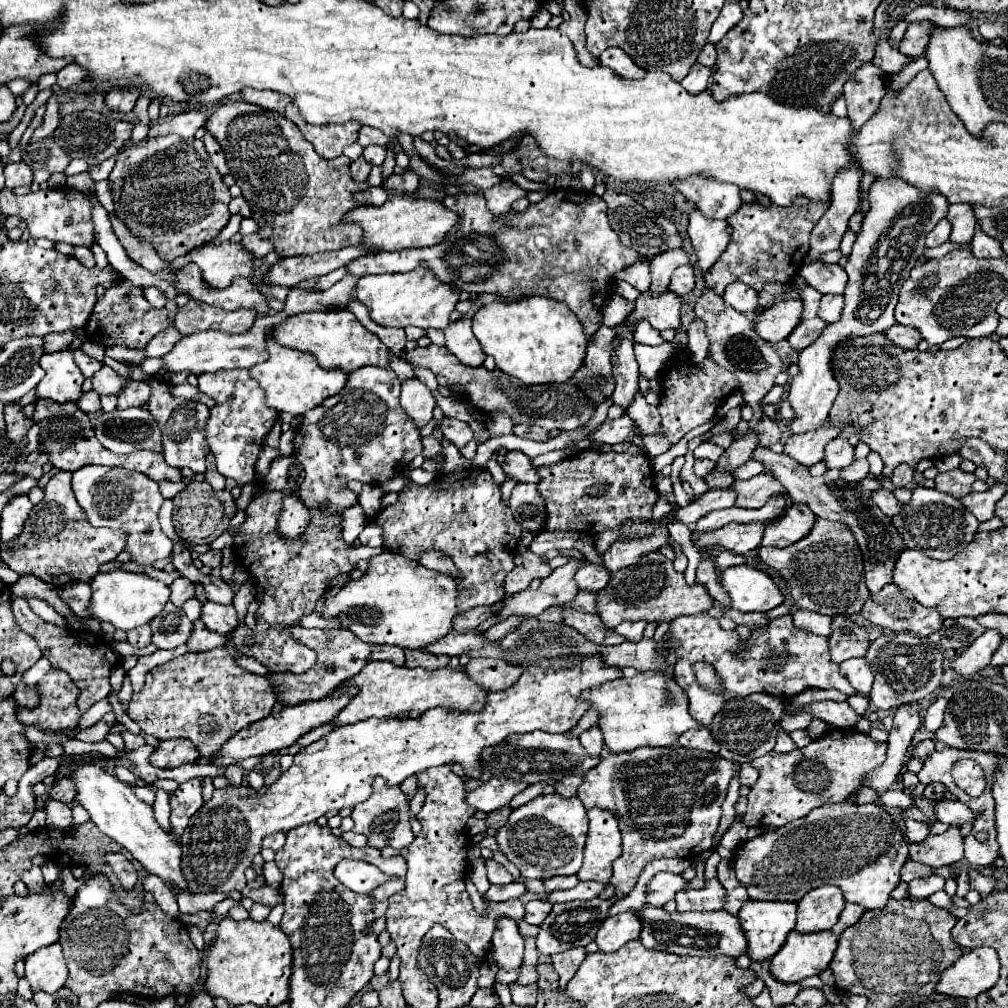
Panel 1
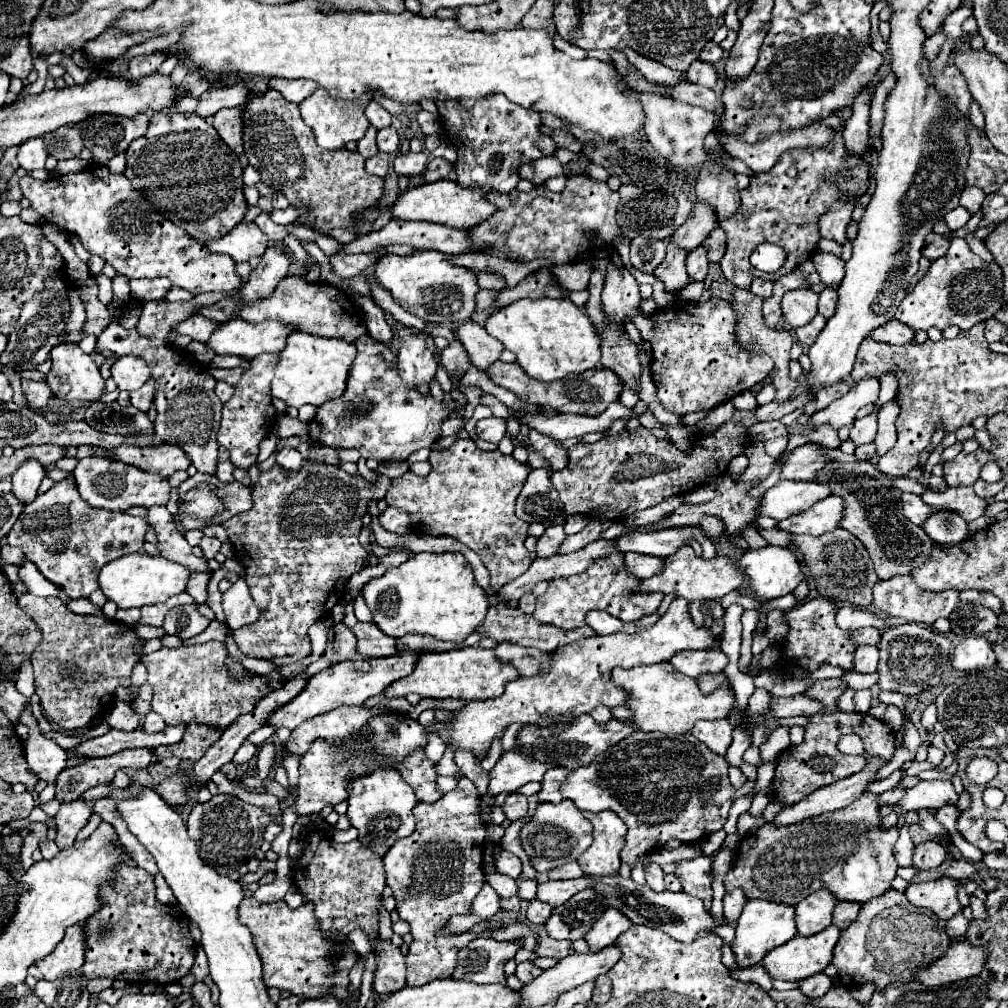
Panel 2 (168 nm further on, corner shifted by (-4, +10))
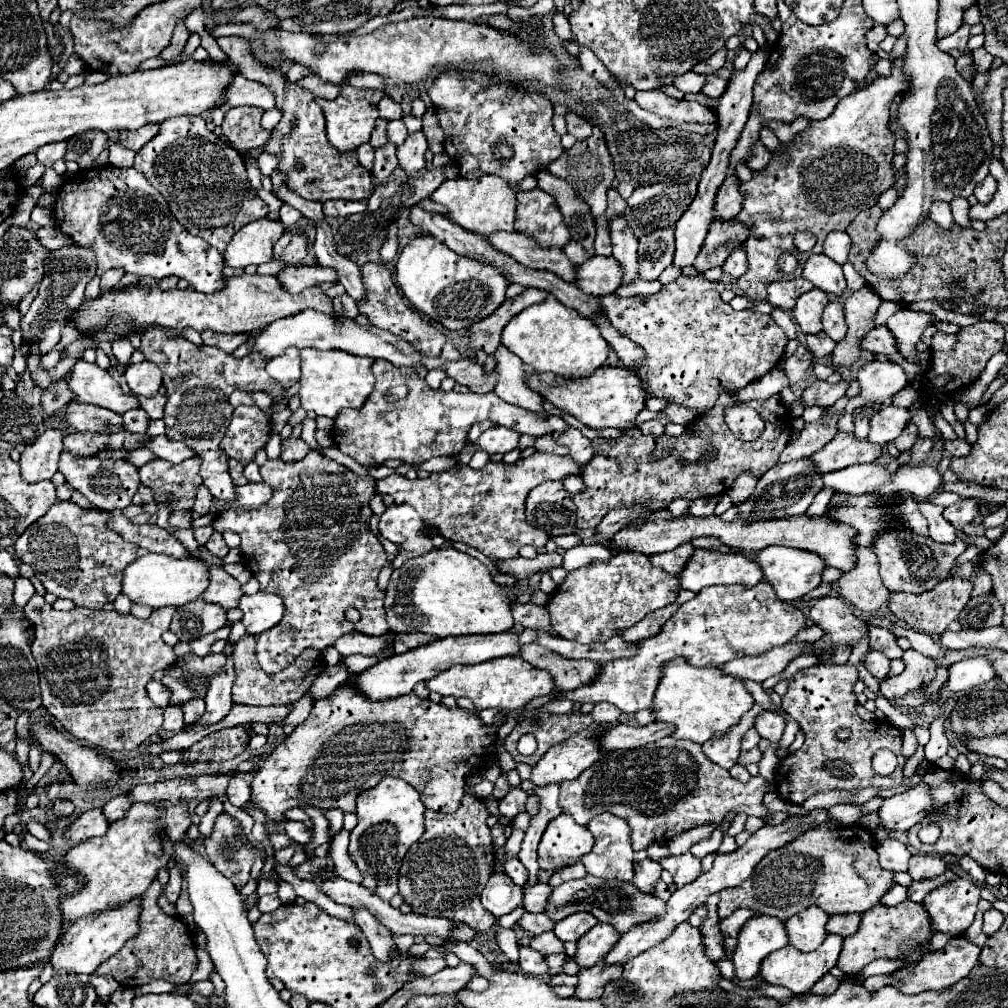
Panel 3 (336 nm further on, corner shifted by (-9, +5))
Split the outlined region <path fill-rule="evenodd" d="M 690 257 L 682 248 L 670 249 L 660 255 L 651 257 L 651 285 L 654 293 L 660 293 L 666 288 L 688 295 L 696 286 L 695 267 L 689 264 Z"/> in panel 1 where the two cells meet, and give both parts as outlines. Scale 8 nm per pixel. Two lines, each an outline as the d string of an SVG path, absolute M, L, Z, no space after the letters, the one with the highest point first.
M682 248L670 249L660 255L651 257L651 285L650 289L654 293L660 293L669 288L670 280L675 269L689 264L690 257Z
M690 264L675 269L669 284L670 290L679 293L681 296L691 293L697 281L694 269L695 267Z

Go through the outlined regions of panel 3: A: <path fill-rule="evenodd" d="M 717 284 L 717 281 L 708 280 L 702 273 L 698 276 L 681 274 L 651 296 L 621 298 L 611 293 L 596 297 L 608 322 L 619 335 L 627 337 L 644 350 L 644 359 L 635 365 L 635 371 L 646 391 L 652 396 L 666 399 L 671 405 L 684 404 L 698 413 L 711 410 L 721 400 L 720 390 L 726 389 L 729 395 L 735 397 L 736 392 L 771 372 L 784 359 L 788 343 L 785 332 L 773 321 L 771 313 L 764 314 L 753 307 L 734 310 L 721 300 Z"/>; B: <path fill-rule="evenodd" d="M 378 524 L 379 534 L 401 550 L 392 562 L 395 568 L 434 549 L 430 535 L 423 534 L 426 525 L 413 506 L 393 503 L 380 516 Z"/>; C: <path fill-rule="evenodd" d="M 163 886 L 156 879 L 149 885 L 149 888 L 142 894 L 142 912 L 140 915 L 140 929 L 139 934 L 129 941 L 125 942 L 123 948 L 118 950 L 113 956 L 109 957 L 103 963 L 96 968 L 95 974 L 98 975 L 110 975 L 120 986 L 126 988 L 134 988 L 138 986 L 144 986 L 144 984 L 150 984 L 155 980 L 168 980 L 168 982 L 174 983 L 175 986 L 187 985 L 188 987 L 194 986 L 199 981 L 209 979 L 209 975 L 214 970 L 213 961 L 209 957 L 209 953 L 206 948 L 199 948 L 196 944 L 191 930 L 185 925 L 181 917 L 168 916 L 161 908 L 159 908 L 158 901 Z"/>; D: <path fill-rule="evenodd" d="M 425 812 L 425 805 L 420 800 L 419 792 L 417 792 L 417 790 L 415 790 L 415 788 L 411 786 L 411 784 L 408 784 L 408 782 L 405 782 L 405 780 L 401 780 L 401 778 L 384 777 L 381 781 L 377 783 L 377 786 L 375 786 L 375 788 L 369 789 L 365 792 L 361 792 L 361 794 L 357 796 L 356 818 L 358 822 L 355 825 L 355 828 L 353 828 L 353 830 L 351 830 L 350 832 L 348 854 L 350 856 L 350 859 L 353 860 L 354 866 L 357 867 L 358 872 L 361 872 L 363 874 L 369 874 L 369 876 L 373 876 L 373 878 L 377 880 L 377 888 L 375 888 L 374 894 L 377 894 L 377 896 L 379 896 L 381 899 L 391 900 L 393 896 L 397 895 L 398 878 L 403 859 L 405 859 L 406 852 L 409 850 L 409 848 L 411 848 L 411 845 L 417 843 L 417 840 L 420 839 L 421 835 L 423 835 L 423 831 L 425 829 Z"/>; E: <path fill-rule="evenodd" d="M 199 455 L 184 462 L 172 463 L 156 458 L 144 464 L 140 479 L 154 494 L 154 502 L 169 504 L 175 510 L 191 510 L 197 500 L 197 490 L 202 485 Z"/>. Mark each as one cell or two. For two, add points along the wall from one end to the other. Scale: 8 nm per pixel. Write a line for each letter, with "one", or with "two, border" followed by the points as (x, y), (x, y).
A: one
B: one
C: two, border (196, 947), (194, 951), (197, 965), (186, 984)
D: one
E: one

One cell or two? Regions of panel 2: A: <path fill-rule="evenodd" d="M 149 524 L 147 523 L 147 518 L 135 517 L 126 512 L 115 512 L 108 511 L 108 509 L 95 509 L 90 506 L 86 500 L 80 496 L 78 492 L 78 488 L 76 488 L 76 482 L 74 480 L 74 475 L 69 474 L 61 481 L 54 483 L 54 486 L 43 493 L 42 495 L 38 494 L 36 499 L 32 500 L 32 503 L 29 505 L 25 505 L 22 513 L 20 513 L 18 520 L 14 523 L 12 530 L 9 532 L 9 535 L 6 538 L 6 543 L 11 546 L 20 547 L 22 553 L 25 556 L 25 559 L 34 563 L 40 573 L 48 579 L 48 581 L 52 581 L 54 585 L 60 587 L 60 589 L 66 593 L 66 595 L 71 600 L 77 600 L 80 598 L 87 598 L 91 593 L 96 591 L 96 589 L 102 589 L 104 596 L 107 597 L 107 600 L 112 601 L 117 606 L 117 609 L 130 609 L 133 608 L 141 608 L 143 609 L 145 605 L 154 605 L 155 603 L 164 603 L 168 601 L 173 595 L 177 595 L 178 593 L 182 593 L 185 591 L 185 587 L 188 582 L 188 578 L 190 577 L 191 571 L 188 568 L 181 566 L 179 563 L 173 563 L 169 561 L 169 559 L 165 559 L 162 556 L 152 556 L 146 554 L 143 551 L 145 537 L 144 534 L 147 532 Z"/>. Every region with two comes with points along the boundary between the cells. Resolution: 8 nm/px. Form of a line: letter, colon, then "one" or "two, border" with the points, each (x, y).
A: two, border (143, 551), (124, 554), (107, 562), (99, 570), (97, 579), (99, 587)

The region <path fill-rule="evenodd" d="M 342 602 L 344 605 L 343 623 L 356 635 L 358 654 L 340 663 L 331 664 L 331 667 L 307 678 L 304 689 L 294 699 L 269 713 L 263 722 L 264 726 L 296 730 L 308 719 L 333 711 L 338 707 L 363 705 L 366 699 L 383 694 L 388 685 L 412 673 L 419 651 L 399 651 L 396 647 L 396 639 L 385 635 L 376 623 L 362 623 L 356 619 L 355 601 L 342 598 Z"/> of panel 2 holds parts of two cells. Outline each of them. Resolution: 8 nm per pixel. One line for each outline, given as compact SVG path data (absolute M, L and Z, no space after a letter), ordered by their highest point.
M342 598L342 602L344 605L343 623L356 635L358 654L371 657L389 657L398 651L396 639L385 635L376 626L376 623L362 623L356 619L354 614L355 601Z
M397 651L389 657L371 657L357 654L348 660L331 664L313 677L307 678L304 689L288 703L269 713L263 725L274 729L286 728L296 730L308 719L333 711L342 706L360 706L366 699L383 694L391 685L412 673L419 651Z

